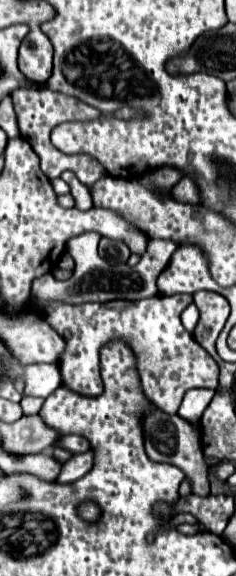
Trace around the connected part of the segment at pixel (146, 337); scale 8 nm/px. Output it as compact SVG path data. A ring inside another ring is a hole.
M190 294L142 298L136 302L116 300L106 304L64 304L50 302L46 306L32 306L30 310L44 318L66 342L64 352L58 358L62 386L80 396L100 396L100 350L110 338L124 338L134 348L138 360L138 374L146 396L166 414L176 414L182 396L190 388L216 388L218 386L218 364L214 358L196 344L196 340L184 330L180 322L182 310L192 302ZM72 336L72 344L70 344Z

